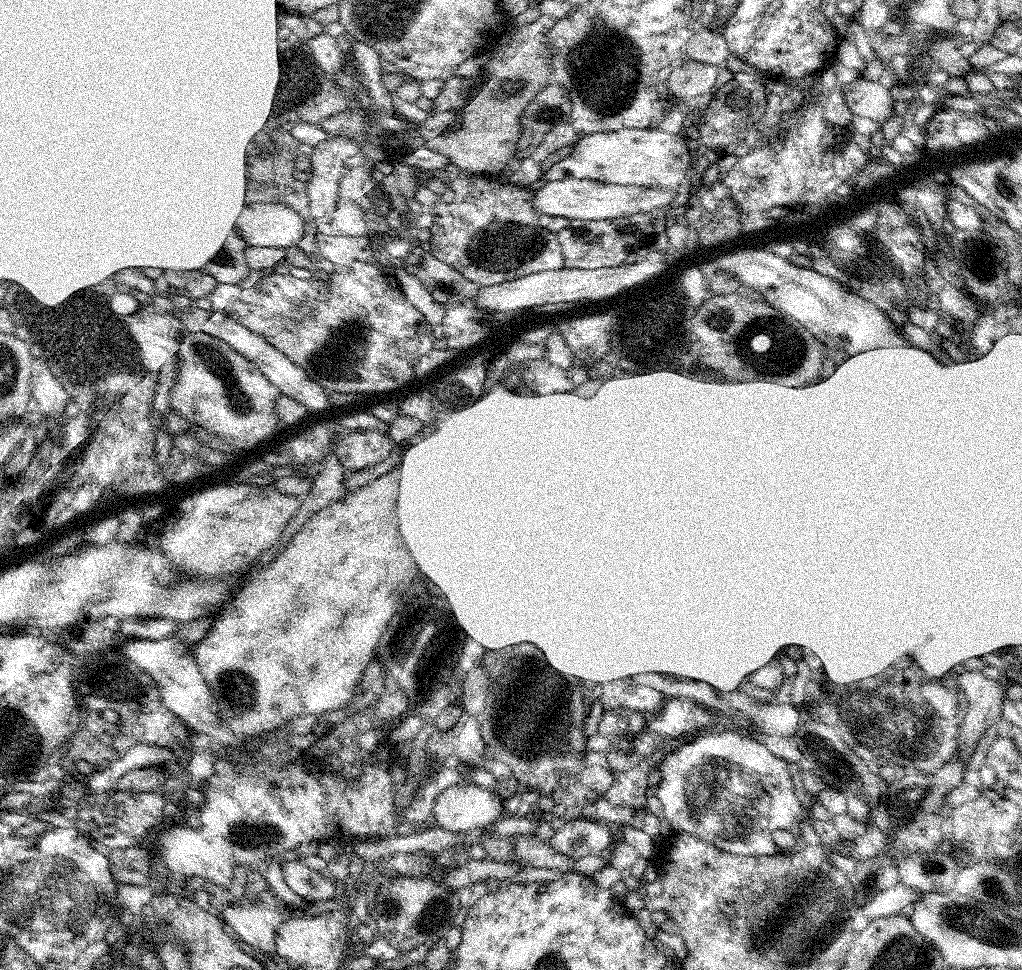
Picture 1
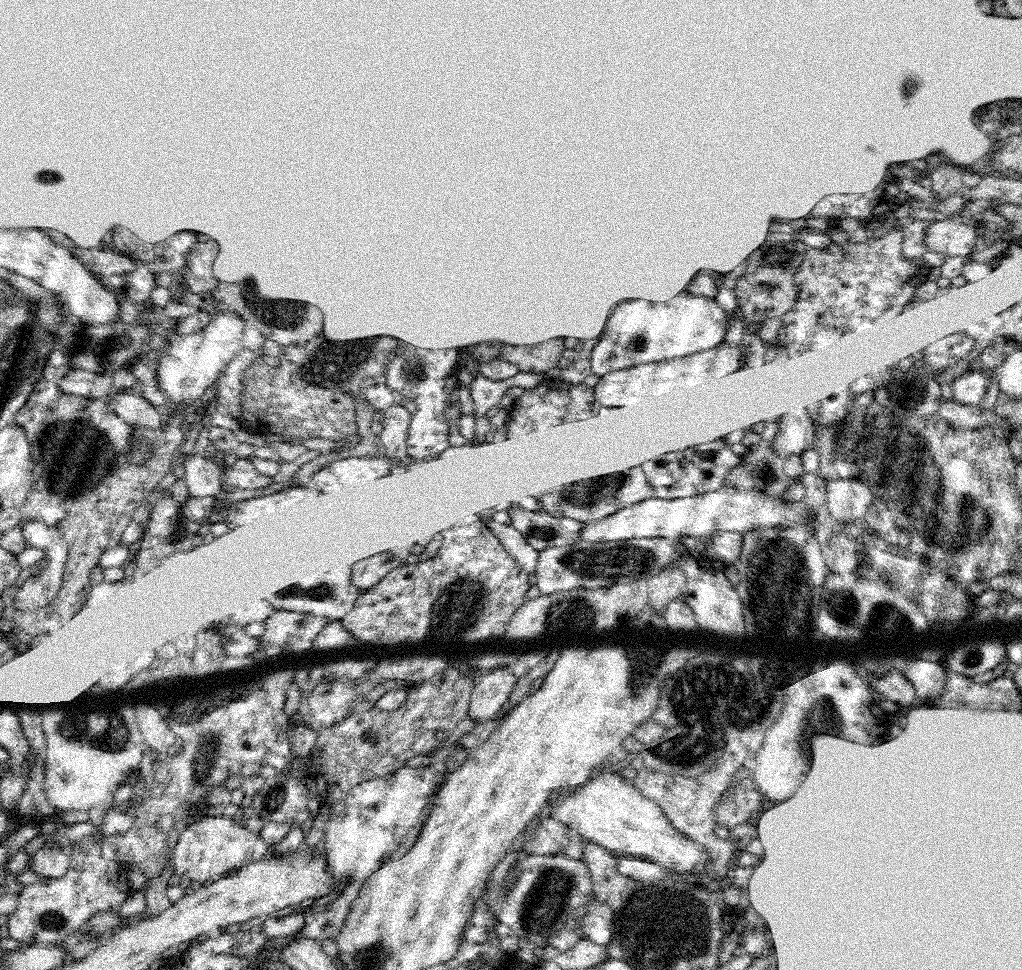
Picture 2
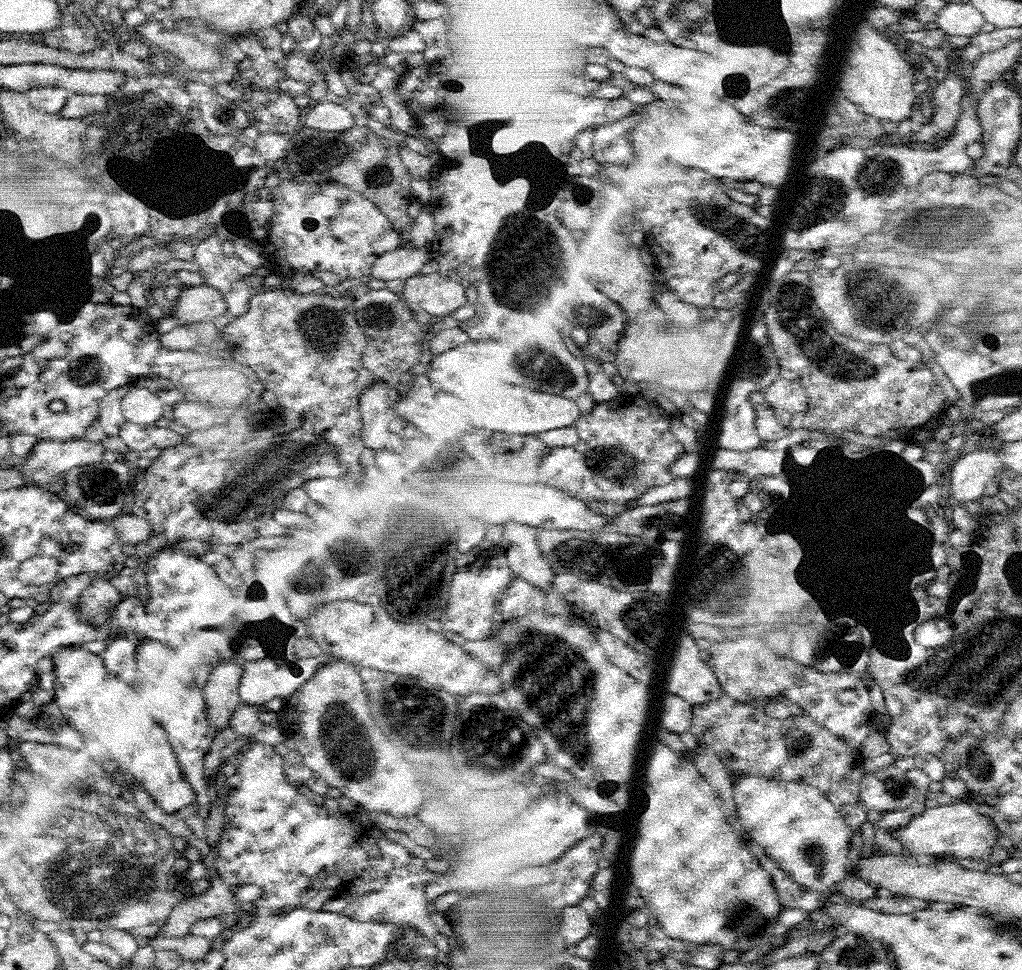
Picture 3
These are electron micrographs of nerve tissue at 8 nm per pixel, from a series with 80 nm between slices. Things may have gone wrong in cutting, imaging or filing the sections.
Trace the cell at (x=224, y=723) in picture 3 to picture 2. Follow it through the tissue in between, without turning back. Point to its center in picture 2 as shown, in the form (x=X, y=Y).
(x=928, y=679)

